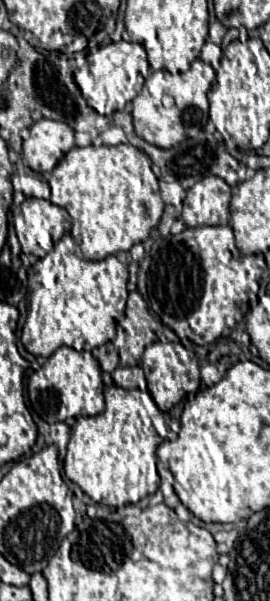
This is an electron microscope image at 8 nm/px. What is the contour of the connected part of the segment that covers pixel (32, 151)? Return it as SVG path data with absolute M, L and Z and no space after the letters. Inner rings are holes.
M41 119L23 141L23 163L37 173L49 173L73 145L73 129L67 123Z

